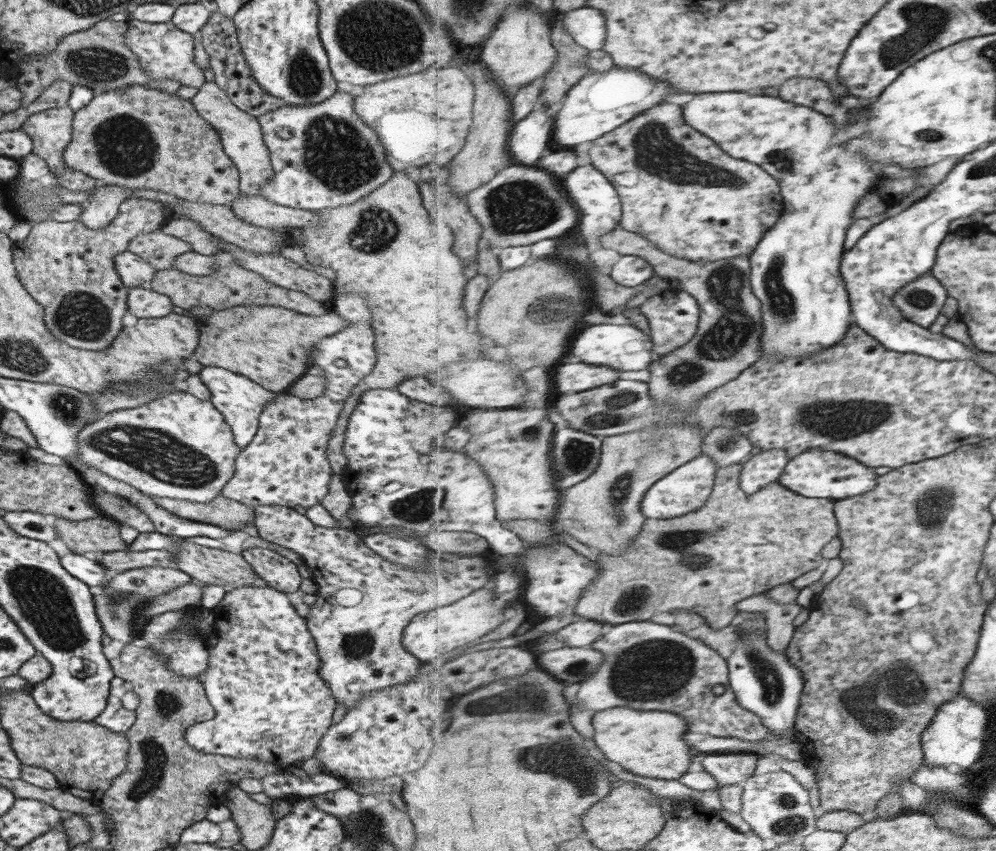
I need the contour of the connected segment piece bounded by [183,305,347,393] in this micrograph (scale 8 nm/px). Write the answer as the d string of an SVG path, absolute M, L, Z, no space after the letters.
M241 305L214 311L207 317L197 317L185 310L183 316L191 318L195 322L195 328L198 329L198 343L193 349L191 358L202 366L224 368L229 372L245 375L245 378L261 385L261 388L274 393L285 392L288 386L307 370L306 360L310 347L317 346L325 336L331 336L347 327L347 322L341 320L332 310L327 310L322 316L306 316L276 306Z

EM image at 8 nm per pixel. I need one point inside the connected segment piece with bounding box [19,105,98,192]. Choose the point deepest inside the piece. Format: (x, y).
(50, 130)

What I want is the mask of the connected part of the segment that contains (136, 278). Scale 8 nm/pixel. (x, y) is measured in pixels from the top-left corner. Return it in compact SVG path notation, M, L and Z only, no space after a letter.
M125 250L112 260L120 281L127 288L146 286L156 271L148 262Z

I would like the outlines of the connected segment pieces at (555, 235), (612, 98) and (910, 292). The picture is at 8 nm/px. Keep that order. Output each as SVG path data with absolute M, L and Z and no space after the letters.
M512 164L509 168L500 170L489 184L471 192L467 196L467 202L471 214L483 225L481 241L489 242L489 246L497 250L527 246L547 238L557 240L580 224L579 210L573 206L571 198L567 198L565 190L561 188L561 178L539 166Z
M614 64L599 72L589 72L568 92L563 106L555 111L555 140L565 146L594 142L603 134L613 132L650 108L663 104L676 93L669 81L649 76L636 68L621 68Z
M927 274L920 276L916 282L904 286L894 296L894 301L903 312L905 320L908 319L909 322L928 329L935 329L933 323L941 316L947 298L948 289L944 284L932 274Z

